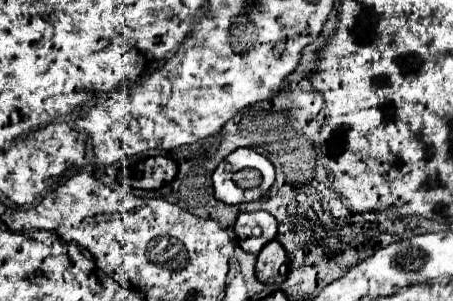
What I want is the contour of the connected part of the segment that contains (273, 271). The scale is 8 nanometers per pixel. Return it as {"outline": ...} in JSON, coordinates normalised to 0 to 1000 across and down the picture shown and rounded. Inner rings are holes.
{"outline":[[[603,797],[567,850],[567,924],[581,944],[611,944],[629,924],[625,917],[629,877],[634,877],[634,844],[625,817],[611,797]]]}

